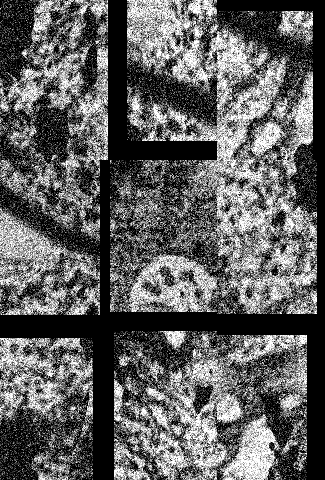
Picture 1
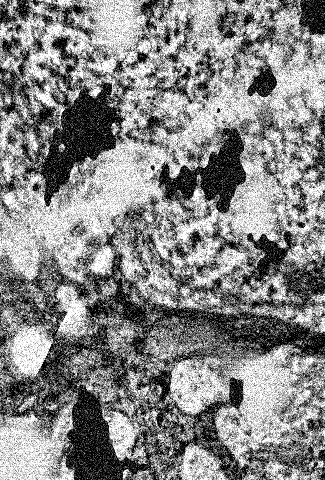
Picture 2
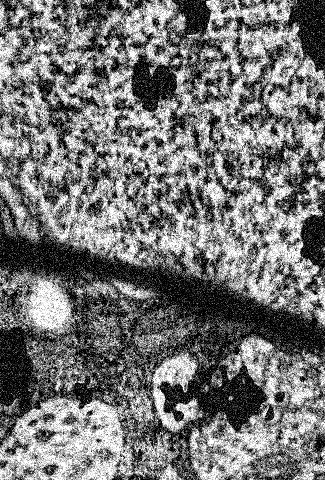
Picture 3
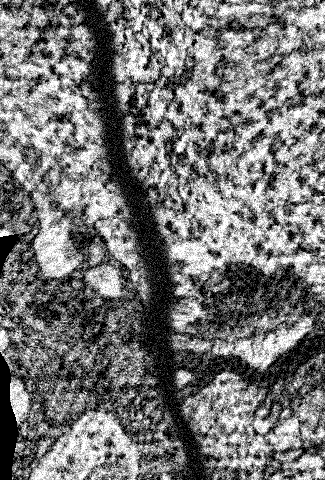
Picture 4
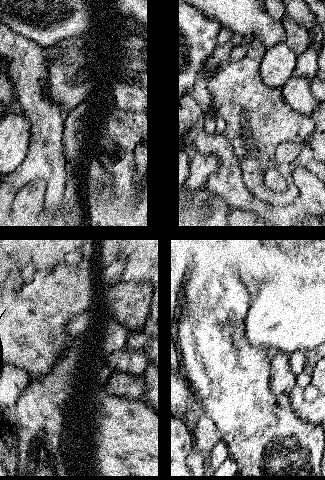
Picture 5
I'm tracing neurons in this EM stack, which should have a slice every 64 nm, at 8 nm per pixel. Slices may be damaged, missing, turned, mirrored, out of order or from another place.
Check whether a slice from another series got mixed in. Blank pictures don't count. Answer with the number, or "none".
5

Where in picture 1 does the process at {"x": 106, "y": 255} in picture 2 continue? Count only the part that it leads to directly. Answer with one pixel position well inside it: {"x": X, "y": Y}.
{"x": 265, "y": 136}

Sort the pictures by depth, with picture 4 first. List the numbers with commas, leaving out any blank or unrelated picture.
4, 1, 3, 2

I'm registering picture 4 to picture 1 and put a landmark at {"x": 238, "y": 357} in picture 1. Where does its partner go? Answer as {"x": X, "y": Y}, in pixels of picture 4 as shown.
{"x": 180, "y": 344}

